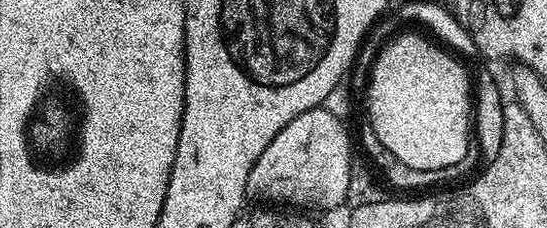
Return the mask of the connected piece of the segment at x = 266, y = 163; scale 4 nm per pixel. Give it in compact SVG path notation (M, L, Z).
M326 106L314 107L312 111L301 113L265 145L265 153L257 157L253 169L249 173L247 194L259 199L268 199L271 203L288 203L288 208L303 209L299 207L342 207L346 201L346 190L349 186L350 171L353 166L351 159L351 139L347 136L344 120L333 117Z

